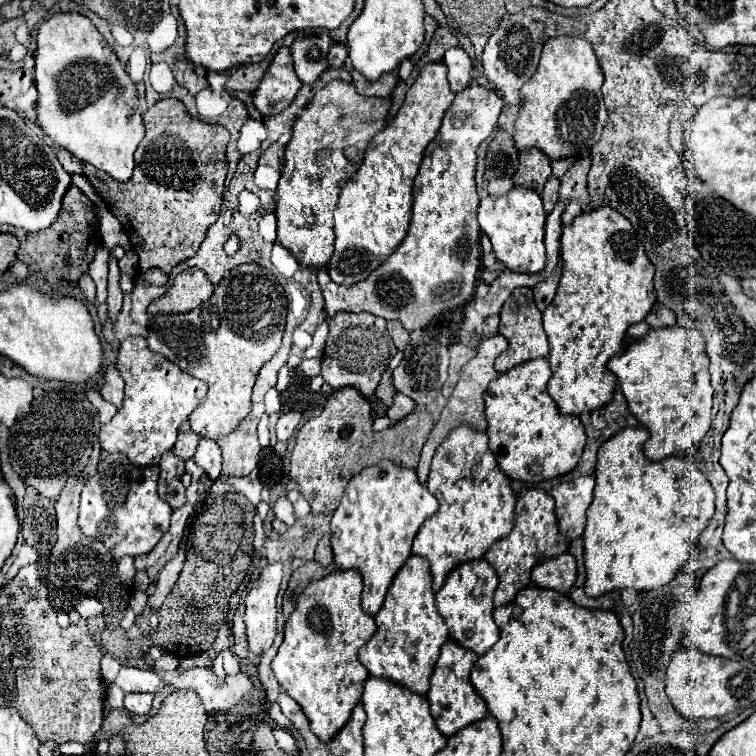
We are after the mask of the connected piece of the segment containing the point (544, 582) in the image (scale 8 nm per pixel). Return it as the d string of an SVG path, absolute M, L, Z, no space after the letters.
M562 554L538 564L532 570L532 582L538 588L548 588L566 594L576 582L576 560L572 554Z

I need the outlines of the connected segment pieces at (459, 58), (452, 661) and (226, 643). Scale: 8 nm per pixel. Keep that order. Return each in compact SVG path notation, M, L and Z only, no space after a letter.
M452 48L444 54L444 64L448 66L448 82L452 92L464 90L472 80L472 60L470 56L460 48Z
M448 640L442 646L440 658L436 662L436 668L434 668L434 674L430 680L430 692L426 698L430 702L430 710L432 710L432 718L434 718L436 726L446 738L450 738L458 730L470 726L472 722L482 720L488 714L484 700L476 694L476 690L470 682L470 672L474 668L476 660L478 660L478 654L456 644L454 640Z
M224 624L220 627L218 632L218 637L216 638L213 646L207 651L212 660L216 658L217 655L222 651L222 649L226 649L230 646L231 641L229 636L231 636L231 630L227 624Z

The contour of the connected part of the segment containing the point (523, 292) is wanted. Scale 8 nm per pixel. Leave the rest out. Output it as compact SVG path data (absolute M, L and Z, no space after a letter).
M518 288L502 306L500 312L500 334L508 340L508 350L502 352L496 362L494 368L498 372L506 372L522 362L528 362L532 358L546 358L550 348L548 348L548 338L546 332L542 328L542 314L534 304L534 296L530 288Z

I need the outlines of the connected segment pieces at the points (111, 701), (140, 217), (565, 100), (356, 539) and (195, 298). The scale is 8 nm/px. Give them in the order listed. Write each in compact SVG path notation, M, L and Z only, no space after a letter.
M110 684L108 686L108 698L106 698L108 706L110 708L124 708L122 698L124 698L124 692L120 692L120 688L116 684Z
M176 98L156 102L142 118L146 134L136 148L136 168L128 182L116 182L90 164L84 164L82 174L124 226L140 258L140 268L160 268L170 274L176 264L198 252L208 228L218 220L230 132L224 126L192 118Z
M574 36L550 38L548 44L544 44L536 74L520 88L520 114L518 114L516 126L514 126L516 128L516 132L514 132L516 148L518 150L538 148L550 160L574 158L574 156L580 156L582 152L586 152L586 156L588 156L592 146L600 140L602 128L604 128L606 118L608 118L606 106L602 100L602 92L600 92L602 80L604 80L602 70L598 66L596 54L594 54L588 40L574 38Z
M390 460L364 468L348 482L340 506L332 514L332 550L340 570L352 568L362 574L362 608L366 614L374 616L380 610L392 578L412 554L414 536L436 510L436 498L418 482L416 472Z
M190 268L176 276L170 292L160 296L160 300L148 306L150 314L182 314L194 310L198 304L206 302L214 292L214 286L206 274L198 268Z

